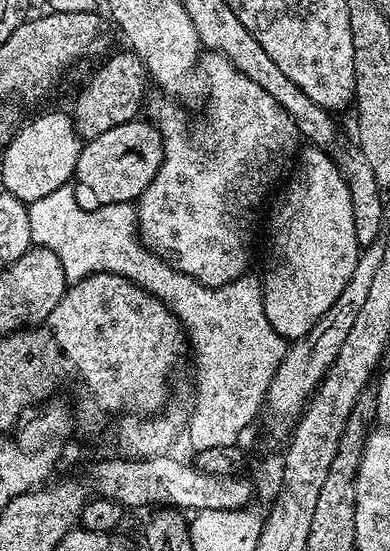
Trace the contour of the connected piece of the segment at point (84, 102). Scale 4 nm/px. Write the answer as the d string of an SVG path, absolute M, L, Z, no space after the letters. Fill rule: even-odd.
M122 48L119 54L114 54L94 75L90 78L90 83L83 88L78 94L78 99L74 102L74 110L72 109L72 117L74 119L74 127L78 130L79 135L83 139L89 140L96 136L101 136L104 132L108 132L108 128L116 128L116 124L124 124L125 122L133 122L139 117L138 109L142 106L142 97L146 94L146 82L148 83L148 71L142 63L139 54L135 54L129 48Z

